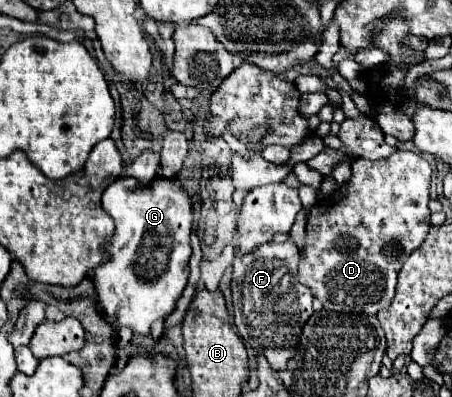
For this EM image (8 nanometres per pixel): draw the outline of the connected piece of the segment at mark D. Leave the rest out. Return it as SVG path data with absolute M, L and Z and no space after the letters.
M395 151L391 157L379 161L355 159L351 181L343 183L341 189L337 187L327 199L311 207L307 217L305 253L299 261L299 281L313 291L327 311L375 315L379 309L389 307L403 263L409 259L411 251L423 243L431 227L431 211L427 207L429 183L431 167L413 151Z

